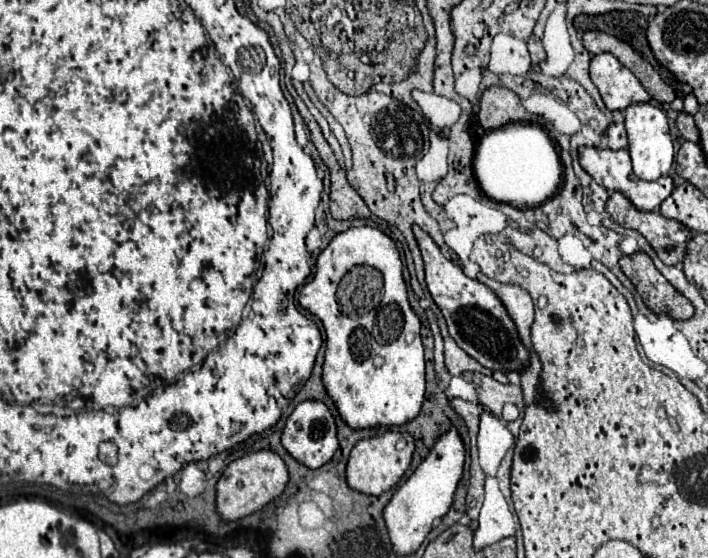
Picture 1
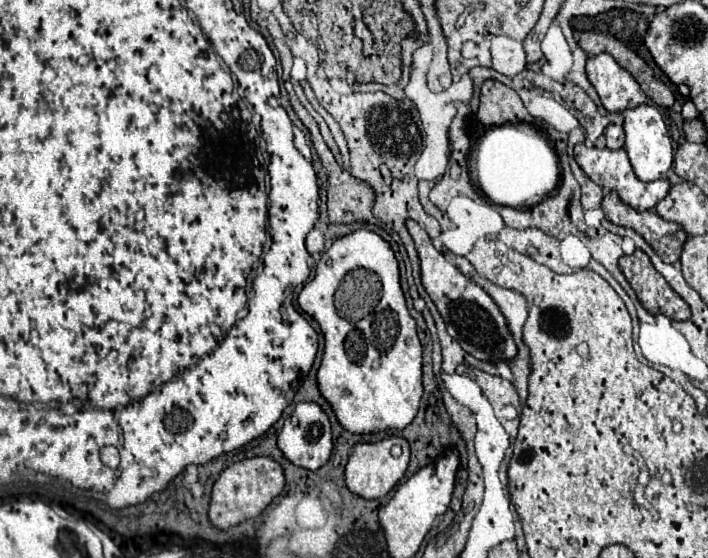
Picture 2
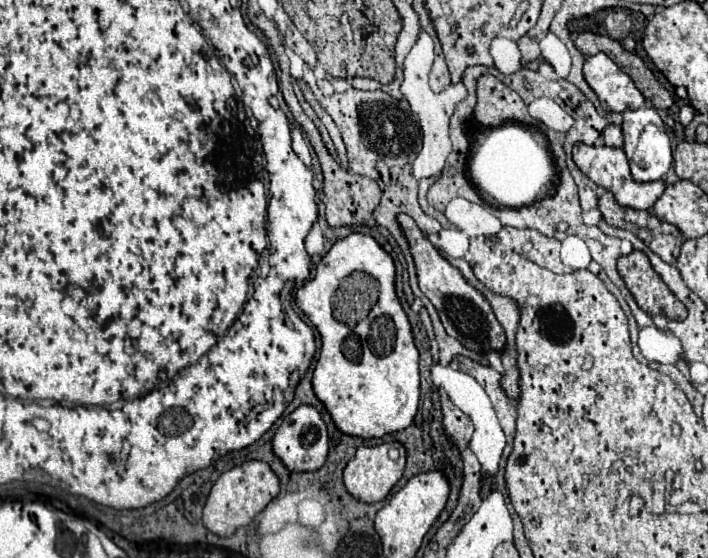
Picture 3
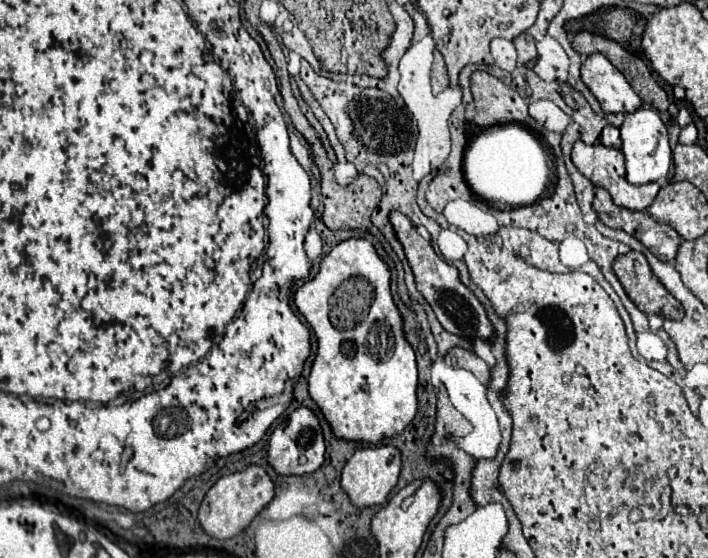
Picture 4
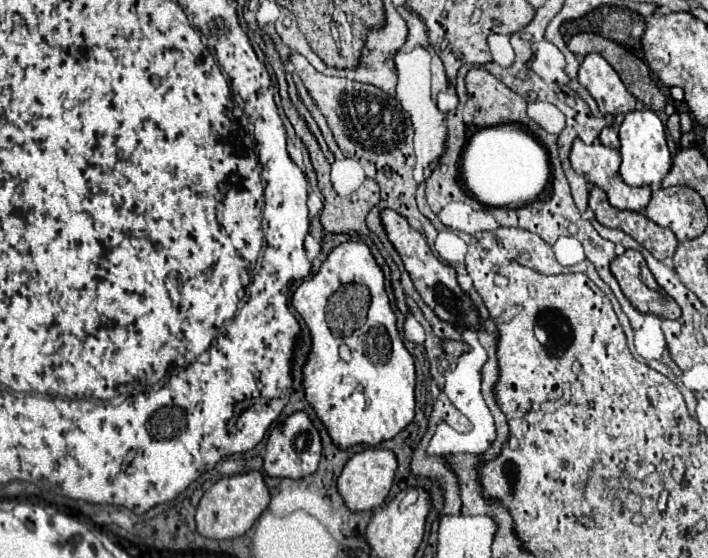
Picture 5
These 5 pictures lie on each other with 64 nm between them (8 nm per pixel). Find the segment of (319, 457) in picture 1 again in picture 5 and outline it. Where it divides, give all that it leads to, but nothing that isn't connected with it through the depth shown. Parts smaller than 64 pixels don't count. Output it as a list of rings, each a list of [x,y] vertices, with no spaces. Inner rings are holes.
[[[300,410],[300,412],[294,412],[292,416],[288,416],[282,424],[278,424],[270,432],[268,444],[266,444],[266,454],[264,454],[264,470],[266,470],[266,474],[276,476],[276,478],[302,478],[302,476],[312,474],[318,468],[320,454],[322,454],[320,434],[318,434],[316,426],[312,424],[312,420],[308,418],[308,414],[304,410]]]

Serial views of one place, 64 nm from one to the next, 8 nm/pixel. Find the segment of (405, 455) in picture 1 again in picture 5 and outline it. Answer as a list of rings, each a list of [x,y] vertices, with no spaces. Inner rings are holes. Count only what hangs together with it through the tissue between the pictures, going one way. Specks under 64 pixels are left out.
[[[368,448],[362,452],[356,452],[344,466],[342,474],[338,476],[338,492],[342,494],[346,506],[352,512],[362,512],[362,510],[376,510],[386,502],[386,496],[392,488],[394,476],[398,470],[398,460],[392,450],[378,450],[378,448]]]

